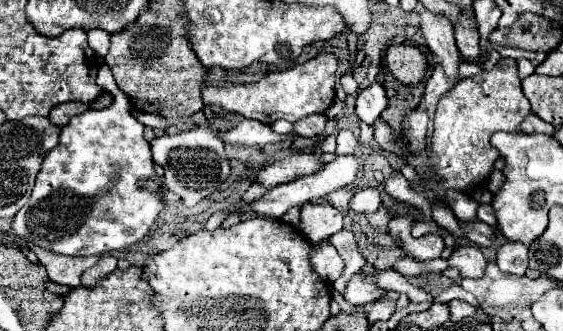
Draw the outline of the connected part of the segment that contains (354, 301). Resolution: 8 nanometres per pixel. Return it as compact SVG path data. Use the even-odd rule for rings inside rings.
M354 274L346 286L346 292L344 292L344 300L352 306L366 306L374 300L378 300L378 296L384 296L386 290L378 288L374 284L372 278L366 278L362 274Z

